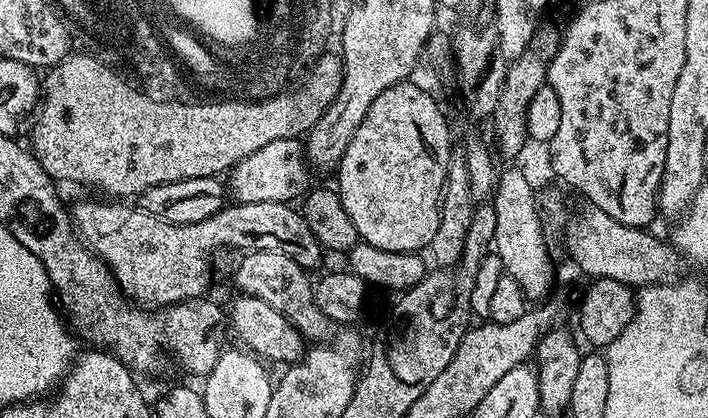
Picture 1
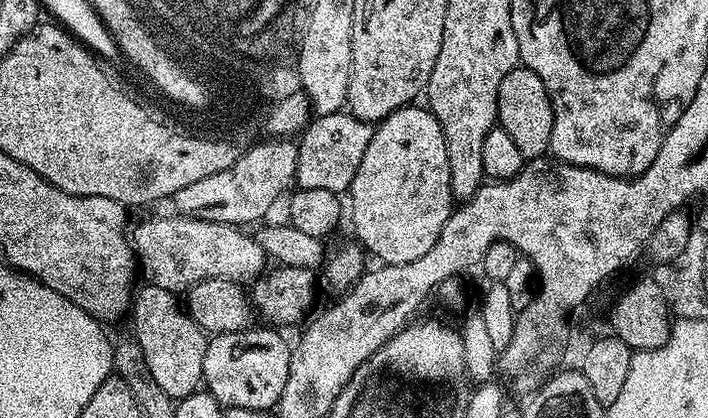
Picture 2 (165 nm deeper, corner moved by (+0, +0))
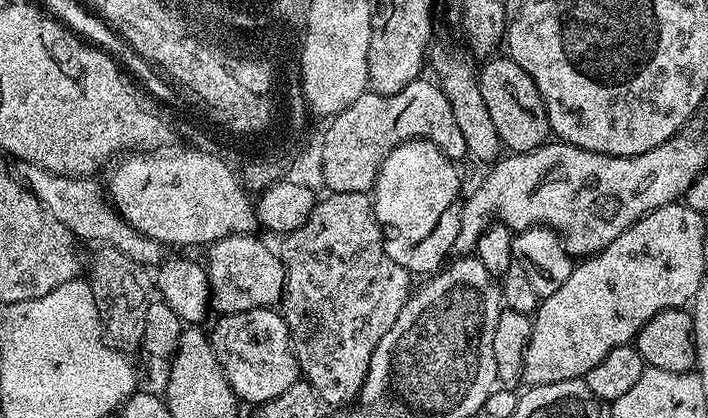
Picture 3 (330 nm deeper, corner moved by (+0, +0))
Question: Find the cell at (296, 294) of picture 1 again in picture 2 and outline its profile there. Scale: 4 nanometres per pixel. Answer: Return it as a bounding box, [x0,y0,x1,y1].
[131,215,269,294]

